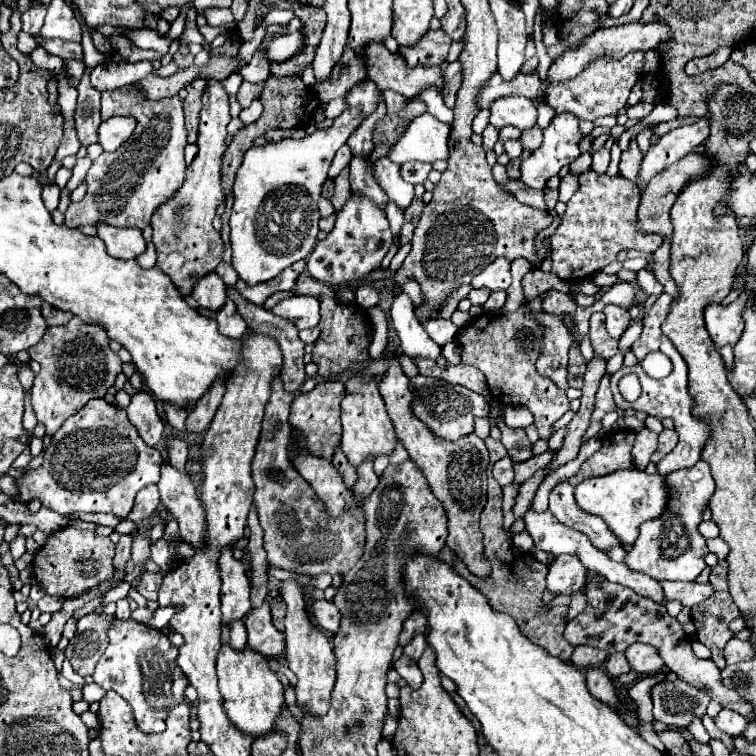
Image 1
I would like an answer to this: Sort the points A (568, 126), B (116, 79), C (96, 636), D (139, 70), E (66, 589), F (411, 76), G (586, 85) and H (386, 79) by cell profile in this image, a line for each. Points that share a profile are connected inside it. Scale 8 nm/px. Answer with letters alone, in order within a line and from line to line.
A
B D
C
E
F H
G

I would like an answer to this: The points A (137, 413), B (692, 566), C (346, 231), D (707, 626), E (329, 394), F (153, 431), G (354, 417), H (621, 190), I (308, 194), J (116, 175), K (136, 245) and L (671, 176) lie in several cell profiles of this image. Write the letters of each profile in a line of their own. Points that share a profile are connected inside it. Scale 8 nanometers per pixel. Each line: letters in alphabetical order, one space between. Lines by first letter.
A F
B
C
D
E
G
H
I
J
K
L

